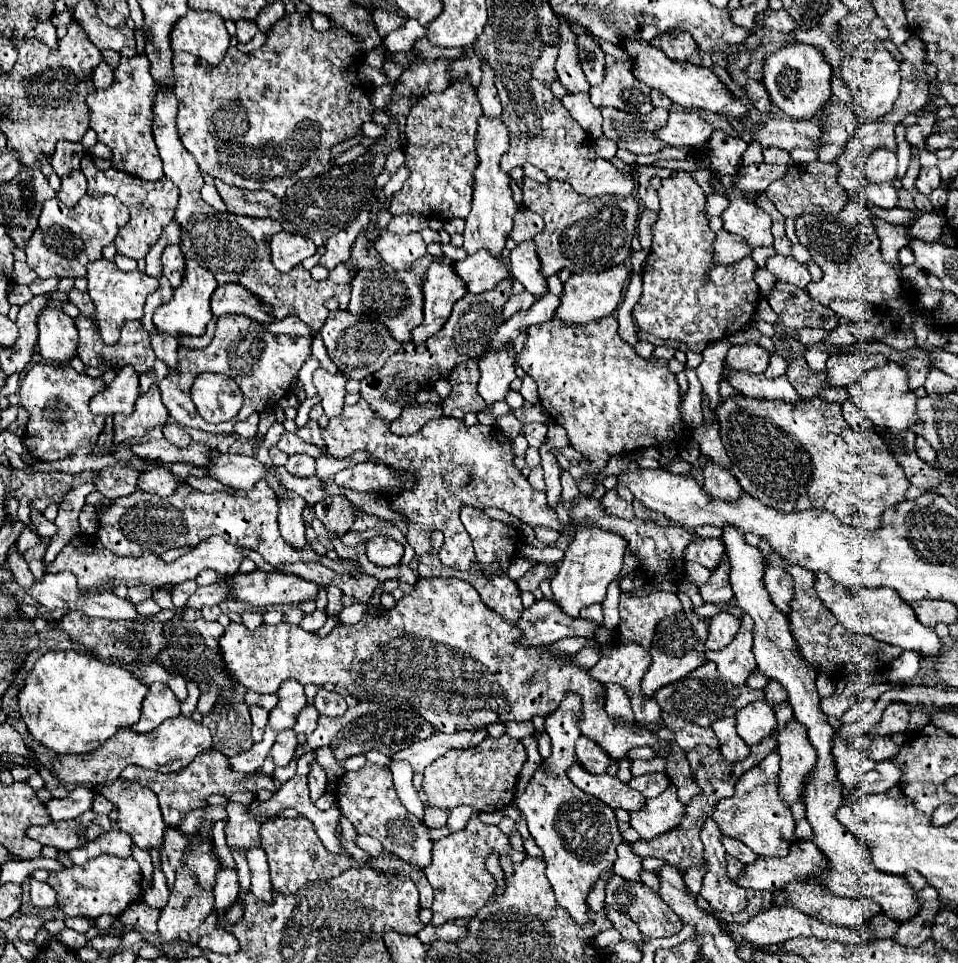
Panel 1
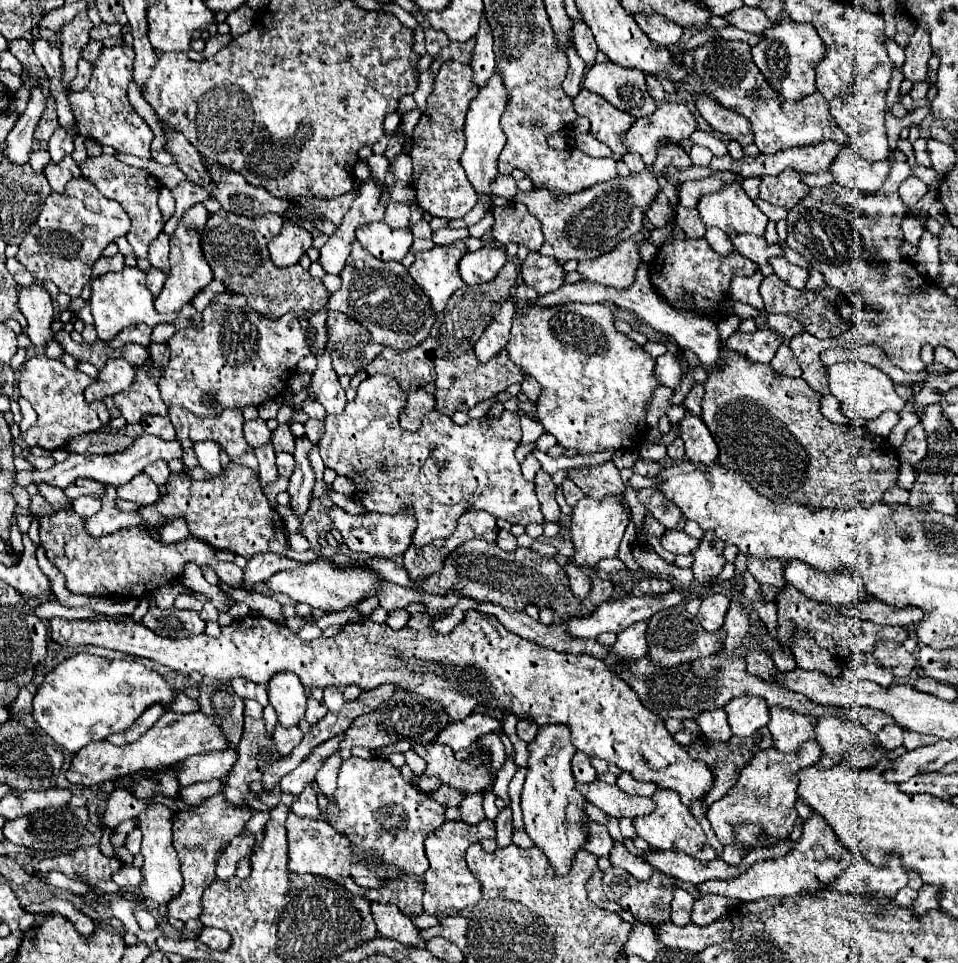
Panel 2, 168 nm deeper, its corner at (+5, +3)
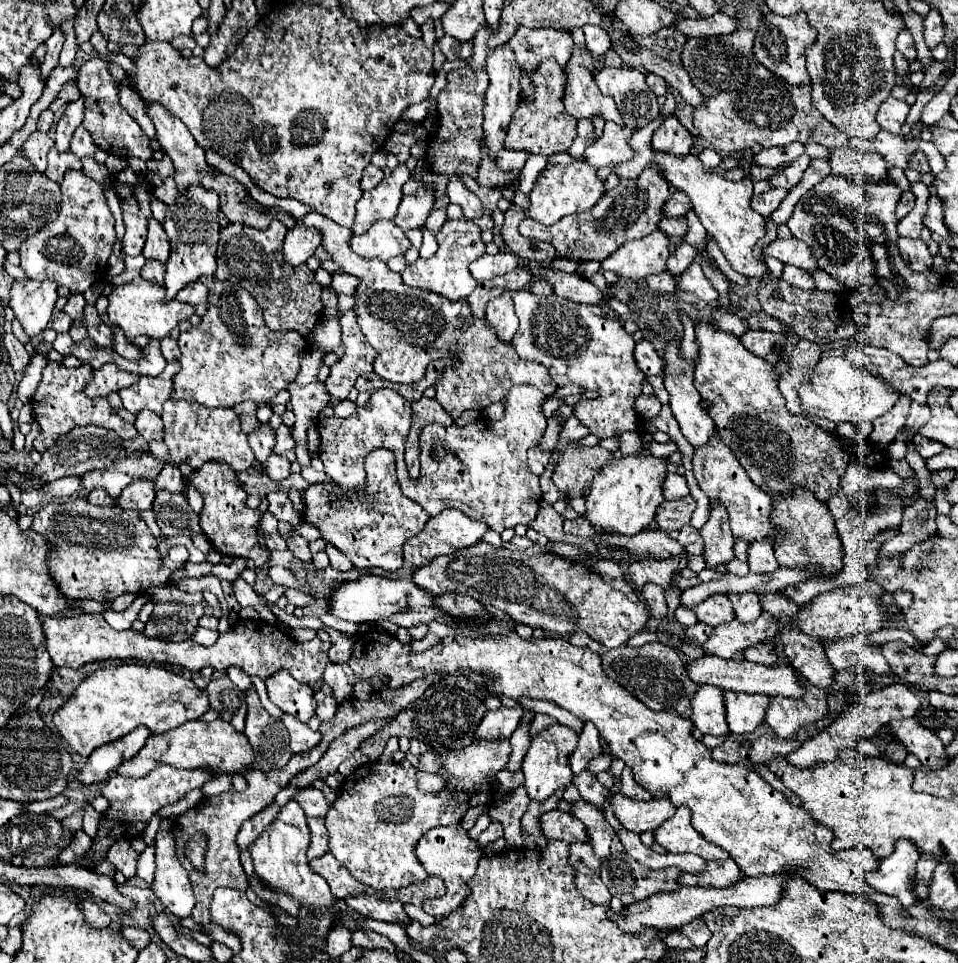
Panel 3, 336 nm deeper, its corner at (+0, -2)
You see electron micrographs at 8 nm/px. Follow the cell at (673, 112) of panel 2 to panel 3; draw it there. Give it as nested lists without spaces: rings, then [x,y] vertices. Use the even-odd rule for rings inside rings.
[[[607,121],[603,135],[585,149],[587,165],[599,169],[599,167],[619,165],[629,161],[633,157],[633,149],[627,143],[631,133],[633,129],[625,129],[613,121]]]

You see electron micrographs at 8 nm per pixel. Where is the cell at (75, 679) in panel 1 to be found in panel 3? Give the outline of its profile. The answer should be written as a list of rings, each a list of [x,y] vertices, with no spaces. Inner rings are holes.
[[[137,661],[137,663],[123,663],[123,665],[111,665],[105,669],[97,669],[75,689],[71,699],[55,713],[53,719],[55,719],[59,733],[67,739],[71,749],[75,753],[79,753],[81,757],[89,757],[93,749],[125,737],[139,725],[145,725],[153,735],[159,735],[159,733],[179,727],[187,721],[201,719],[207,713],[207,709],[209,709],[209,695],[207,695],[207,691],[197,689],[193,681],[189,681],[173,671],[167,671],[155,663]]]

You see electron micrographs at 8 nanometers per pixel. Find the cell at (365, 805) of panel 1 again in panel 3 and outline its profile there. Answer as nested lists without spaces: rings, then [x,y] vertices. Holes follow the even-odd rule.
[[[473,737],[471,745],[463,749],[451,749],[447,755],[447,761],[437,755],[437,749],[424,753],[419,757],[419,767],[401,767],[401,765],[387,765],[387,763],[367,763],[365,767],[357,767],[341,785],[337,801],[331,805],[327,817],[325,817],[325,827],[329,831],[329,853],[335,855],[339,863],[343,863],[353,877],[359,877],[359,881],[365,881],[373,889],[401,889],[405,885],[423,881],[427,875],[425,869],[421,869],[417,857],[413,857],[413,849],[417,841],[433,827],[441,825],[455,825],[461,823],[463,815],[467,813],[469,807],[473,805],[489,805],[493,801],[495,793],[495,777],[499,771],[503,771],[509,763],[511,757],[511,743],[509,739],[477,739]],[[445,769],[449,773],[445,781],[445,787],[439,793],[423,793],[417,789],[418,770],[429,773],[439,773]]]

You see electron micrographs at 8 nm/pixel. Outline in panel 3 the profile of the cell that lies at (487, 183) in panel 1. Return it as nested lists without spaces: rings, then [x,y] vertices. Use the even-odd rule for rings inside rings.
[[[507,43],[499,45],[499,47],[491,47],[489,53],[487,53],[487,61],[485,61],[485,71],[491,79],[489,83],[489,89],[485,93],[485,109],[483,109],[483,115],[485,115],[485,121],[483,121],[483,131],[485,131],[485,137],[487,137],[487,147],[489,147],[489,155],[495,157],[501,149],[503,149],[503,137],[505,137],[505,125],[509,125],[517,105],[519,105],[519,91],[521,91],[521,85],[519,85],[519,79],[521,79],[521,69],[515,61],[515,53],[511,51],[511,47]]]

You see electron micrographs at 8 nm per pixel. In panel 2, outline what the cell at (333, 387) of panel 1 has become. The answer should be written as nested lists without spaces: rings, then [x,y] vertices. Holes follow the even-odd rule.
[[[328,352],[318,356],[318,366],[312,372],[308,390],[318,398],[318,402],[326,408],[328,414],[340,414],[344,410],[346,396],[338,382],[338,374],[332,368]]]

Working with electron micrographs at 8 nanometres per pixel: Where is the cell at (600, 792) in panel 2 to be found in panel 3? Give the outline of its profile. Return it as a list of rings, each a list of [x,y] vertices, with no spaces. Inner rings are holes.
[[[621,793],[611,799],[613,811],[619,823],[635,833],[655,831],[663,821],[667,821],[675,813],[675,805],[669,797],[653,797],[649,801],[635,801]]]

